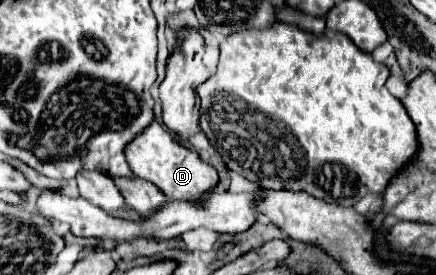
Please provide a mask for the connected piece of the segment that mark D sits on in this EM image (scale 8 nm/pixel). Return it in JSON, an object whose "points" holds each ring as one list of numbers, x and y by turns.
{"points":[[156,120,126,144,124,154,132,174,156,184,170,200,196,200,200,194,210,192,218,182,216,170,210,164,202,162,198,154,182,148]]}

